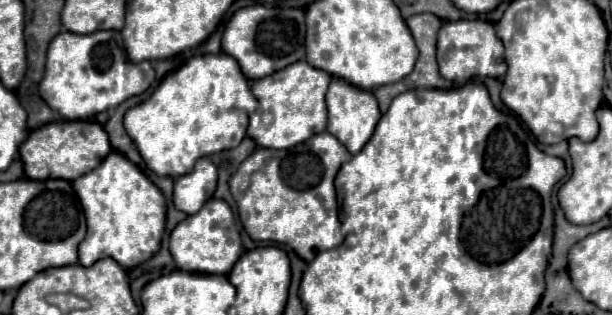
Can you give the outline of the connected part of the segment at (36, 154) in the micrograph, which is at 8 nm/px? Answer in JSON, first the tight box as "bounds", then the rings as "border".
{"bounds":[21,120,112,182],"border":[[[61,120],[49,122],[31,130],[29,138],[21,144],[21,160],[25,166],[25,176],[31,180],[41,178],[65,178],[73,182],[81,174],[97,168],[101,158],[111,152],[112,147],[103,130],[103,126],[95,120]]]}

